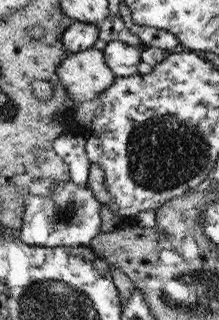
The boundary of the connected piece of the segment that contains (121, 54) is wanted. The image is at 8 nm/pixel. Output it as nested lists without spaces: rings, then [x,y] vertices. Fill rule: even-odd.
[[[123,41],[108,42],[102,52],[105,53],[106,64],[116,77],[129,77],[138,73],[142,52],[135,46]]]

